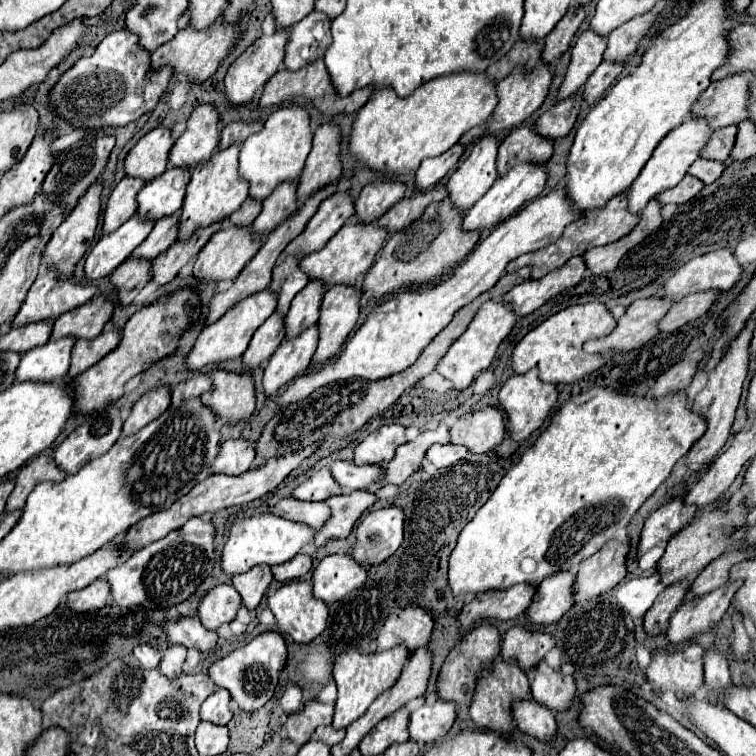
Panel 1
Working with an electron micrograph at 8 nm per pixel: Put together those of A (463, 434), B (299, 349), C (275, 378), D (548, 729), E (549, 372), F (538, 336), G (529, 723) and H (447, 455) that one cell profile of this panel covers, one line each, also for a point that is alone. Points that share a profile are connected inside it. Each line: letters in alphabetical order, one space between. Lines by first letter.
A
B C
D G
E F
H

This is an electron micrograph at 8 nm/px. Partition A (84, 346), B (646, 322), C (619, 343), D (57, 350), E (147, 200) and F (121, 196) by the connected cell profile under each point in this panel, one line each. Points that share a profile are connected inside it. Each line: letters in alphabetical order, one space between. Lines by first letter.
A
B C
D
E
F

